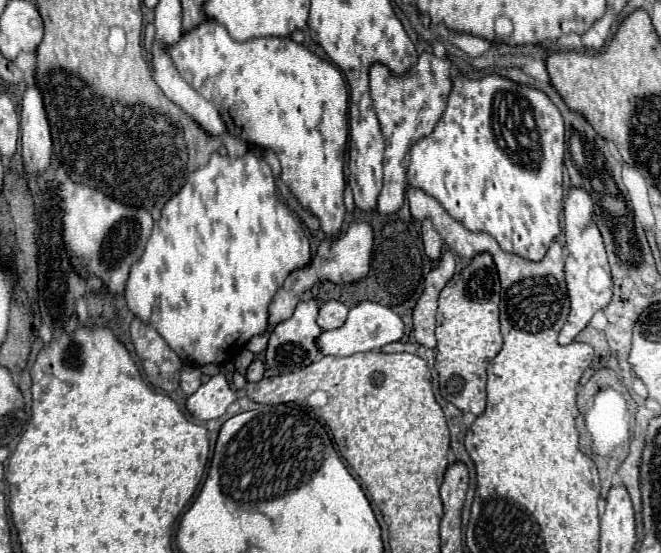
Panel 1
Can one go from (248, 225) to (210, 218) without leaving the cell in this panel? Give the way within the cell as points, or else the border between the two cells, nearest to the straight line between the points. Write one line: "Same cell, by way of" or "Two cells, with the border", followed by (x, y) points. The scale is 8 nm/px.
Same cell, by way of (229, 220)

